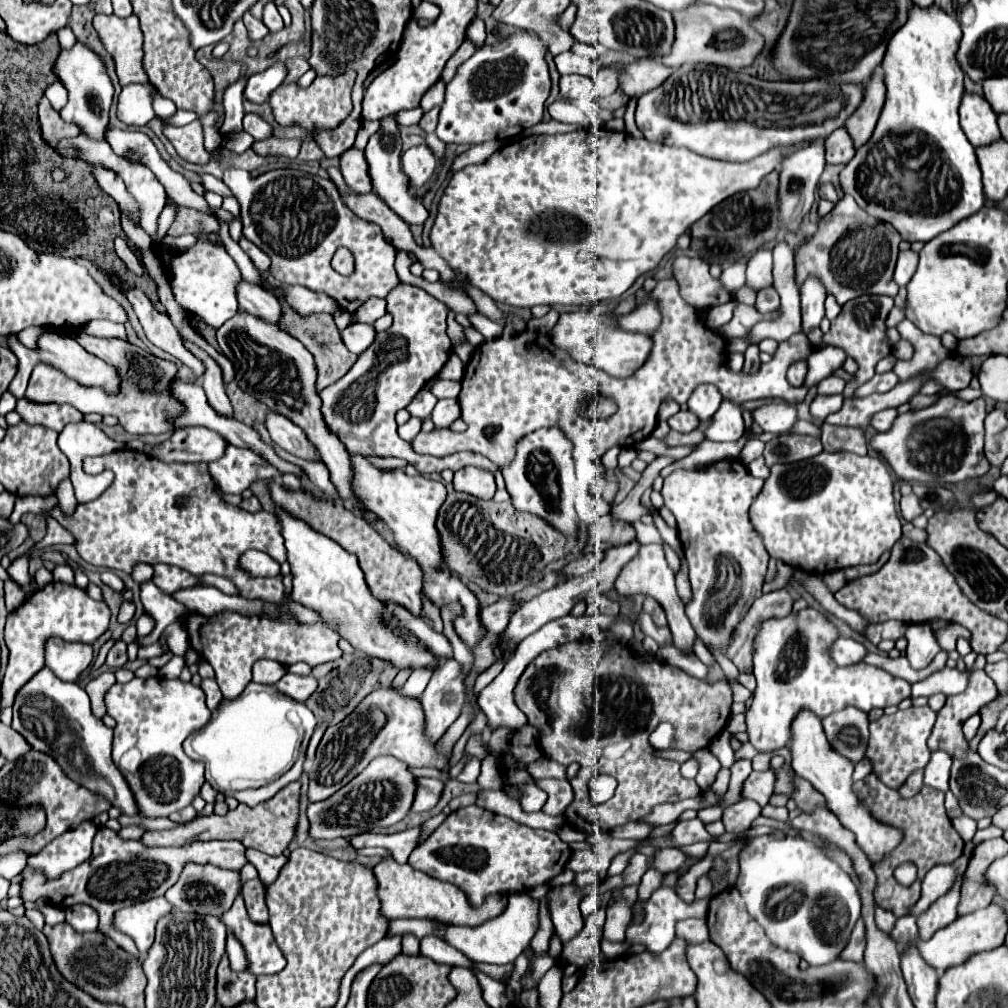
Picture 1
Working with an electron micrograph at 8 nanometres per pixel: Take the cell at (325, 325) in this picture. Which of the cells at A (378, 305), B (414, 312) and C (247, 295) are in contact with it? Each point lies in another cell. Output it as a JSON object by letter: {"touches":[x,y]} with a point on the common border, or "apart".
{"A":"apart","B":{"touches":[341,376]},"C":{"touches":[281,315]}}

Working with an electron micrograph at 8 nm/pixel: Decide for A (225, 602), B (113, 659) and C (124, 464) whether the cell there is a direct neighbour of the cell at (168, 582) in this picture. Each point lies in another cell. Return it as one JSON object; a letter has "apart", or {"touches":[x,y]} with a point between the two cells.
{"A":{"touches":[185,588]},"B":"apart","C":{"touches":[177,566]}}

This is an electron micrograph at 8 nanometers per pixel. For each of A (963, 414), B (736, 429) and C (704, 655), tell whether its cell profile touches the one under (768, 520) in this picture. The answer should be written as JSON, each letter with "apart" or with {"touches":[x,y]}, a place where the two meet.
{"A":{"touches":[889,467]},"B":"apart","C":"apart"}

